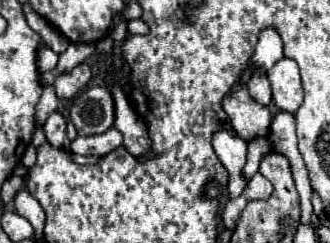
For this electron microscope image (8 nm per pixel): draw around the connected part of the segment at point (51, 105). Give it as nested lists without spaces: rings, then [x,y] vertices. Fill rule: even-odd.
[[[52,85],[44,87],[44,93],[42,93],[42,97],[40,97],[38,105],[36,105],[36,125],[42,127],[44,121],[48,119],[48,115],[44,115],[44,111],[52,113],[52,111],[56,111],[56,105],[58,105],[58,97],[54,93],[54,87]]]

